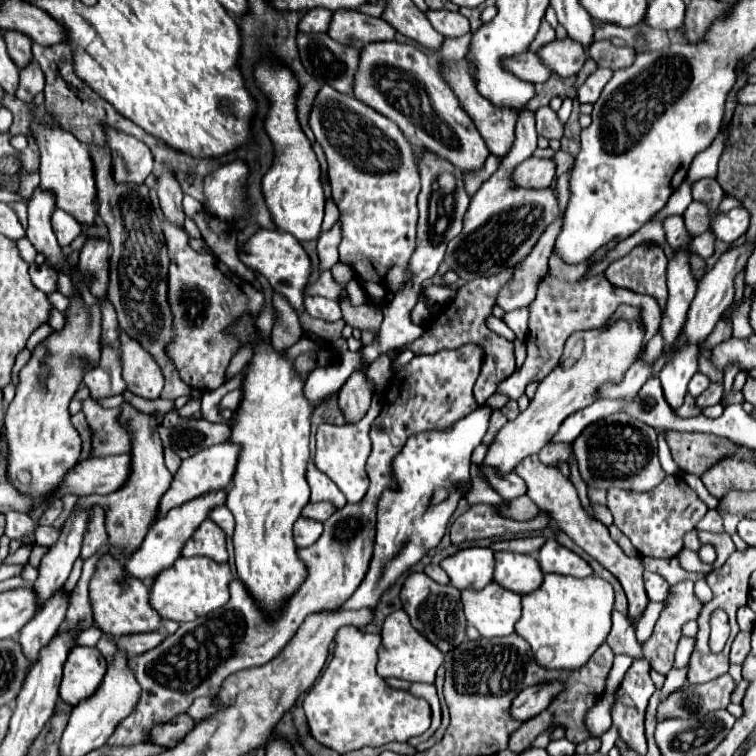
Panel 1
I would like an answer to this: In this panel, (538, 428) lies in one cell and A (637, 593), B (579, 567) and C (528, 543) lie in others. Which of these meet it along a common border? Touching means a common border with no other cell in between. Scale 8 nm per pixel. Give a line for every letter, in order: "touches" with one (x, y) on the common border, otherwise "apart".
A: touches (524, 459)
B: apart
C: apart

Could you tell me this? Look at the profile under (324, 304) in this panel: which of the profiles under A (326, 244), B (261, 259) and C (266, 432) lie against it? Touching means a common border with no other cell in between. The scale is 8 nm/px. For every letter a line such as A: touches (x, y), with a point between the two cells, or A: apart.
A: apart
B: touches (302, 304)
C: apart

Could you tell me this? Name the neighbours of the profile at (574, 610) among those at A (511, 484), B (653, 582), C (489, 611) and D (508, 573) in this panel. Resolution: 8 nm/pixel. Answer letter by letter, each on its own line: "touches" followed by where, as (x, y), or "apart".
A: apart
B: apart
C: touches (520, 615)
D: touches (537, 588)

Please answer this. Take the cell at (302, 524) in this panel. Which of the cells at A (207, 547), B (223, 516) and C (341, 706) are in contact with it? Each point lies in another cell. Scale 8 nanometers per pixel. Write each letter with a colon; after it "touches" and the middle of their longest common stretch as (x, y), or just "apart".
A: apart
B: apart
C: apart

